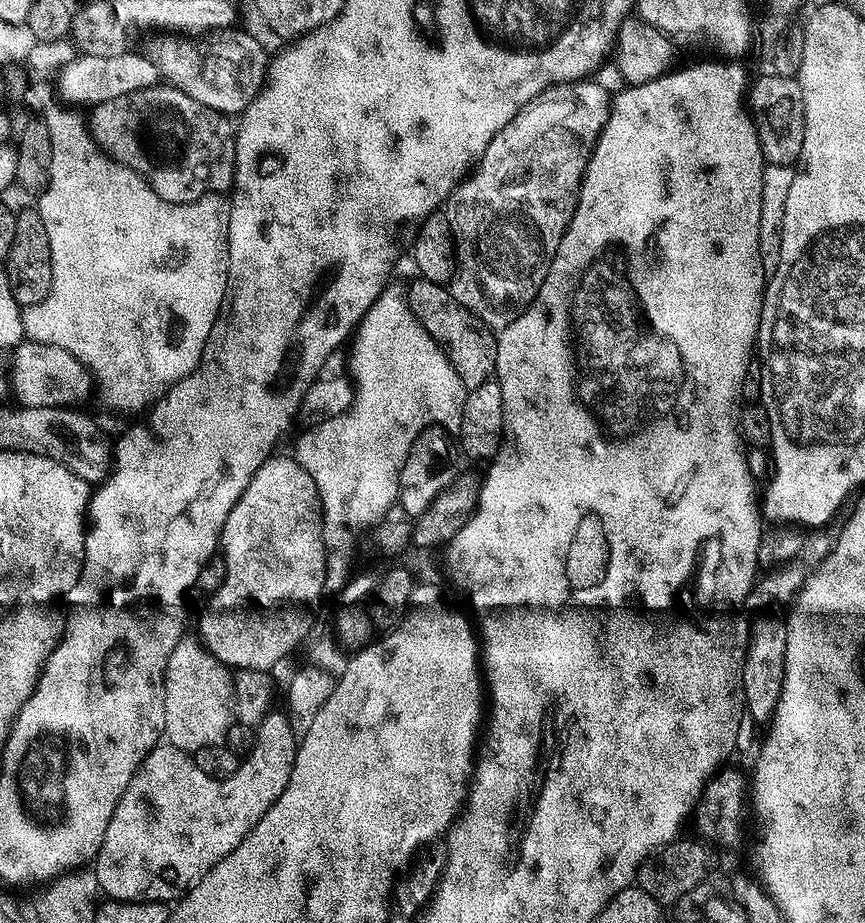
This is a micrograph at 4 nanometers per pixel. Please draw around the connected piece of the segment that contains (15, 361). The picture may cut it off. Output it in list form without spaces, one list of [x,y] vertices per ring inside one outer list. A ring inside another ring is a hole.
[[[25,339],[10,361],[10,392],[25,408],[67,408],[80,406],[91,392],[93,395],[94,381],[88,367],[78,362],[74,354],[62,350],[62,346]]]

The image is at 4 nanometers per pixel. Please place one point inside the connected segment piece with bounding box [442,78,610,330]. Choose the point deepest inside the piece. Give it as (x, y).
(505, 218)

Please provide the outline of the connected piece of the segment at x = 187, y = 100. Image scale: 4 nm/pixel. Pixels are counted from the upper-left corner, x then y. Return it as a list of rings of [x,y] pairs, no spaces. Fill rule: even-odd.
[[[160,84],[155,88],[134,90],[134,94],[122,94],[122,98],[95,105],[91,112],[92,117],[89,115],[86,123],[97,148],[105,156],[140,175],[167,204],[189,204],[203,196],[227,193],[233,187],[236,169],[233,121],[202,106],[202,102],[194,102],[194,98],[182,94],[182,90],[175,86]]]

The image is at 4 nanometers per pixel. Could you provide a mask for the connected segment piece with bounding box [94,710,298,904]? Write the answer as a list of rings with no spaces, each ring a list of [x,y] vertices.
[[[269,711],[264,717],[264,736],[262,732],[256,747],[241,759],[236,773],[224,780],[215,780],[210,778],[210,774],[202,774],[189,753],[167,742],[149,752],[134,778],[130,778],[130,786],[126,786],[110,818],[106,838],[94,861],[96,880],[107,899],[135,904],[139,900],[179,901],[205,874],[214,870],[214,866],[218,866],[218,862],[222,862],[222,858],[226,858],[234,846],[241,844],[246,834],[258,826],[258,822],[262,822],[262,814],[274,806],[286,782],[290,782],[290,770],[294,766],[298,743],[298,735],[289,717],[283,711],[276,711]]]

